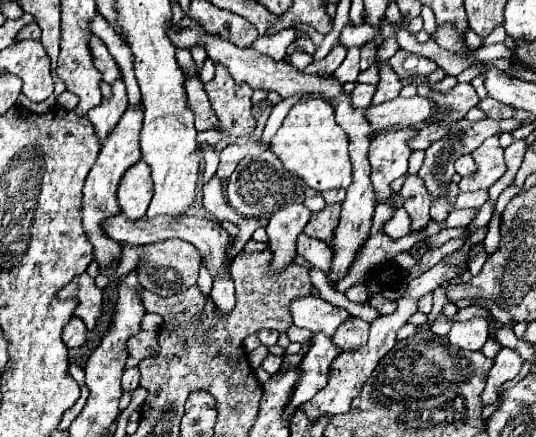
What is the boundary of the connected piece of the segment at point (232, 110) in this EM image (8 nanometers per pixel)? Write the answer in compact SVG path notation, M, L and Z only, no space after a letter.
M217 67L215 79L205 85L205 91L219 119L219 127L215 127L217 131L239 137L249 135L257 127L257 121L251 115L253 89L247 85L237 87L225 67Z

